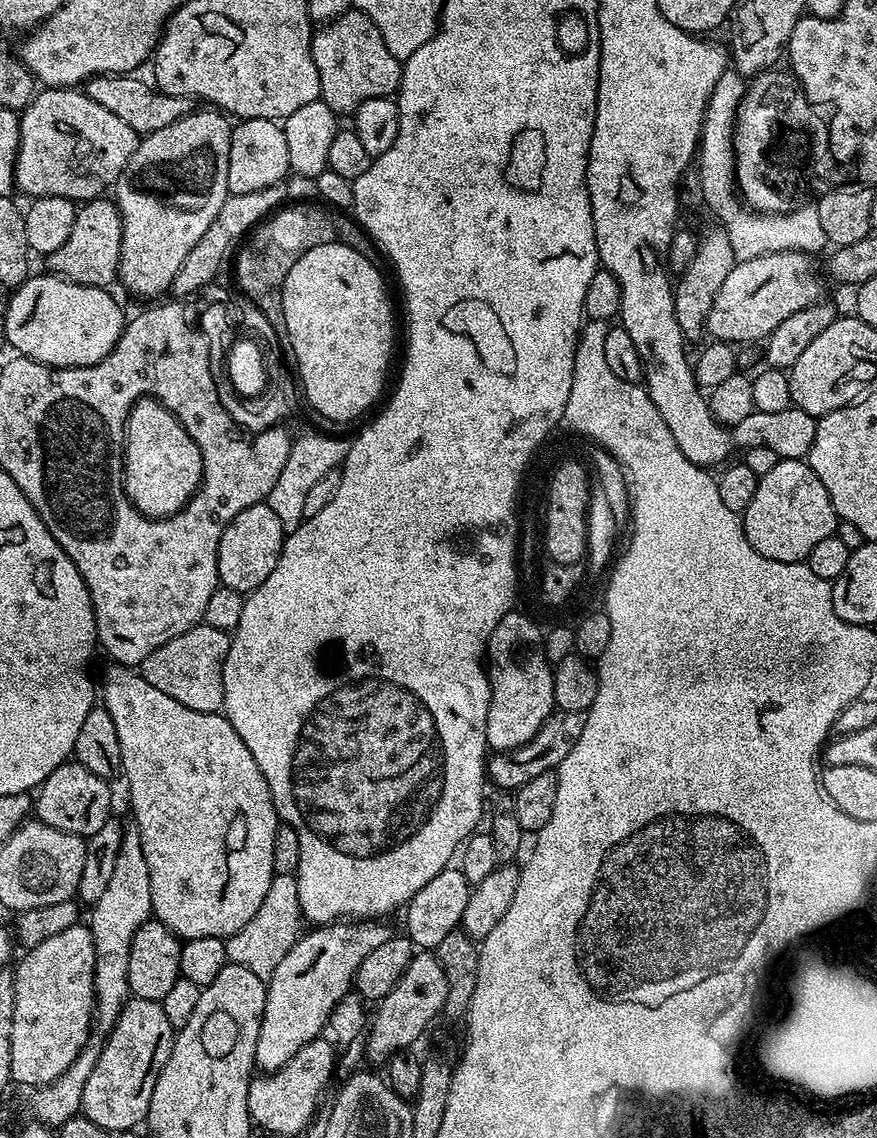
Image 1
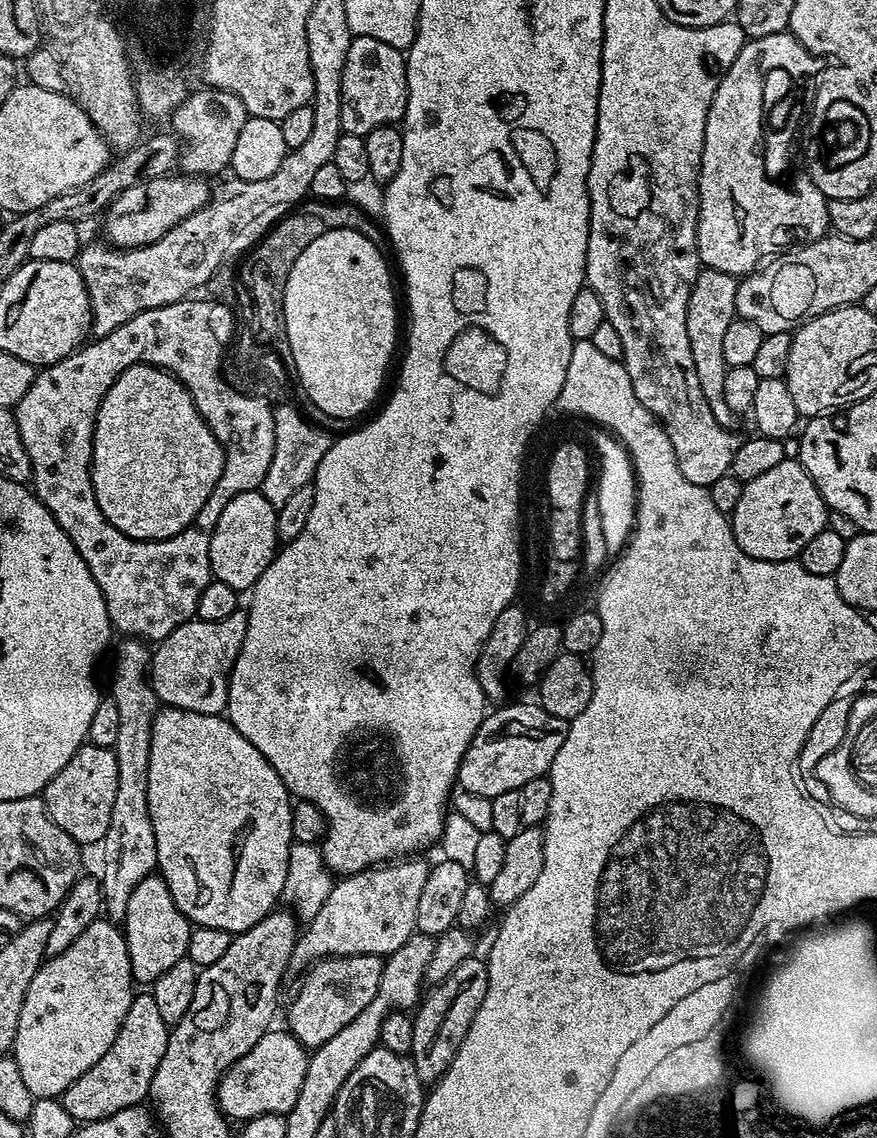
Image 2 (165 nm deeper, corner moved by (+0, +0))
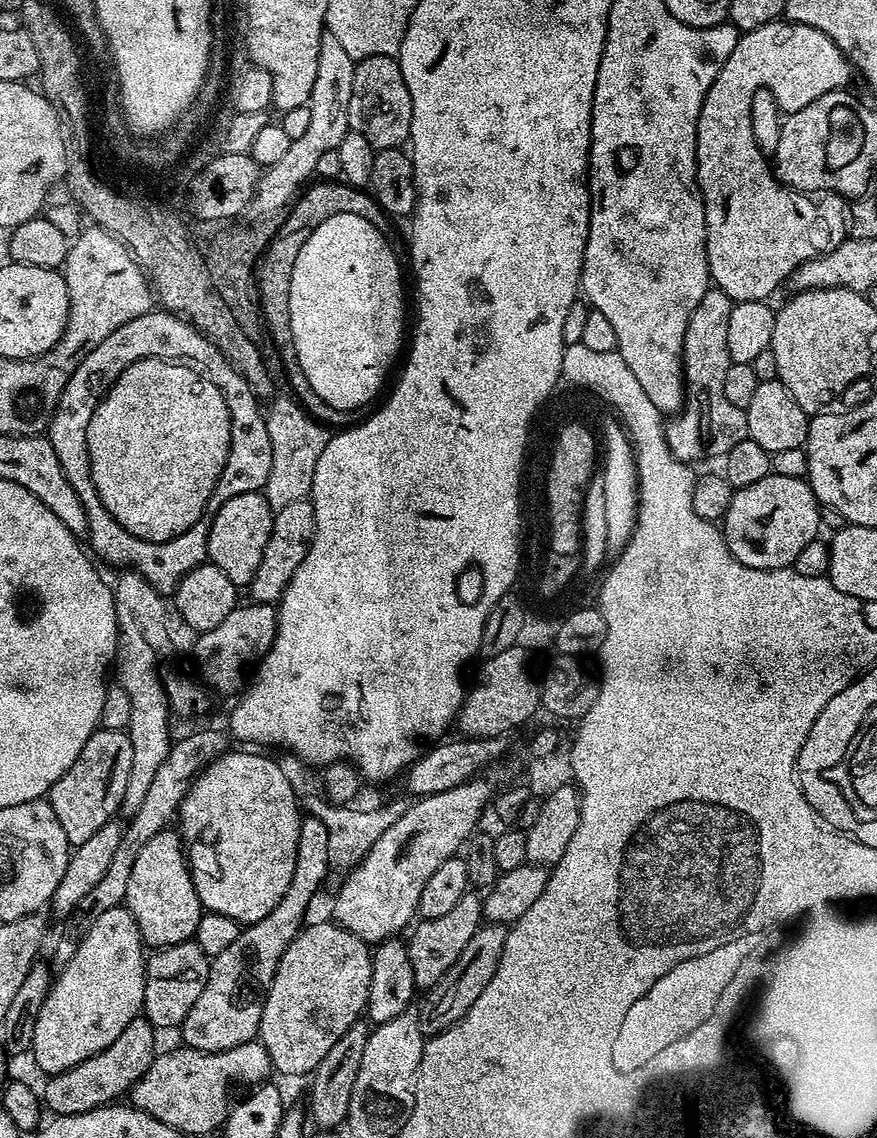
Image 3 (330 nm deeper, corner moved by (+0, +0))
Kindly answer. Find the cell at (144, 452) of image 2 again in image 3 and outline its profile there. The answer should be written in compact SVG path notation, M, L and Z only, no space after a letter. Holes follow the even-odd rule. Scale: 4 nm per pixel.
M151 356L126 366L126 370L122 370L122 374L118 374L116 381L108 387L90 418L90 426L86 430L86 442L90 454L90 474L98 490L98 498L102 498L102 506L106 506L106 510L110 510L110 514L114 514L117 522L126 530L130 530L130 534L146 542L166 542L190 530L190 526L194 526L194 522L202 518L206 502L210 502L210 494L214 494L214 486L218 486L218 478L230 454L230 410L226 406L226 398L222 398L222 390L218 390L218 386L214 386L214 382L210 382L210 378L205 376L203 371L197 370L187 362Z

